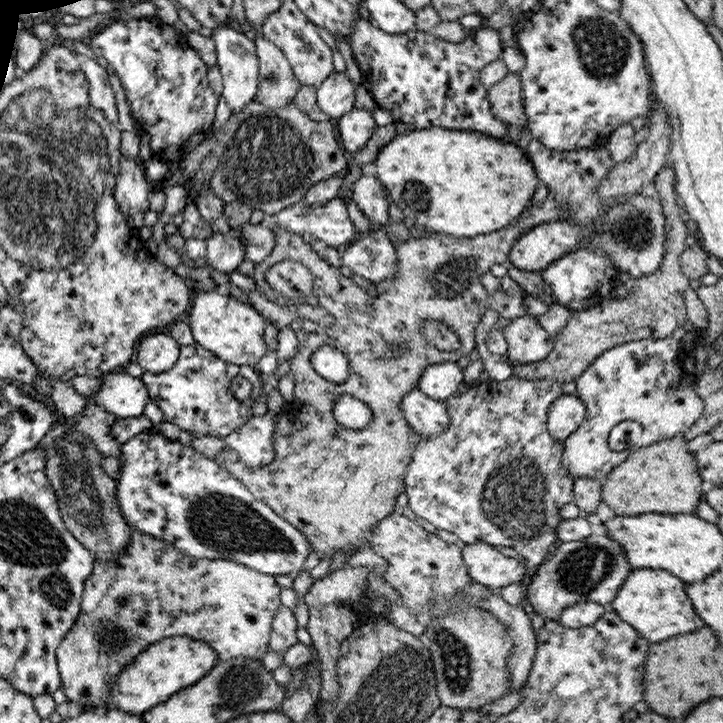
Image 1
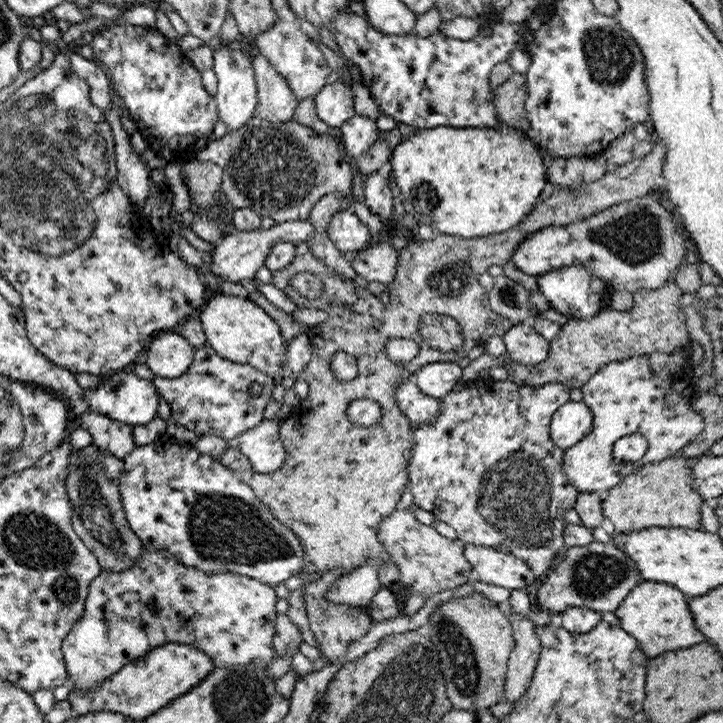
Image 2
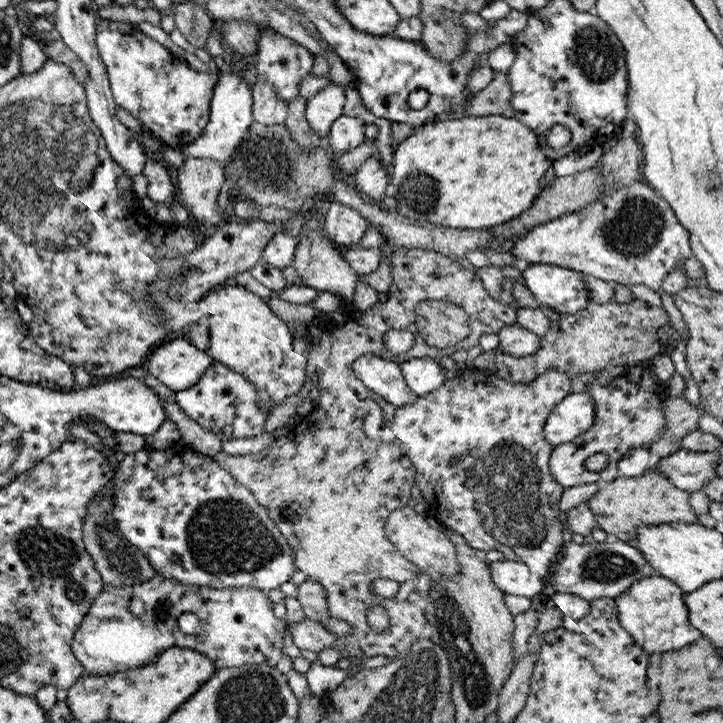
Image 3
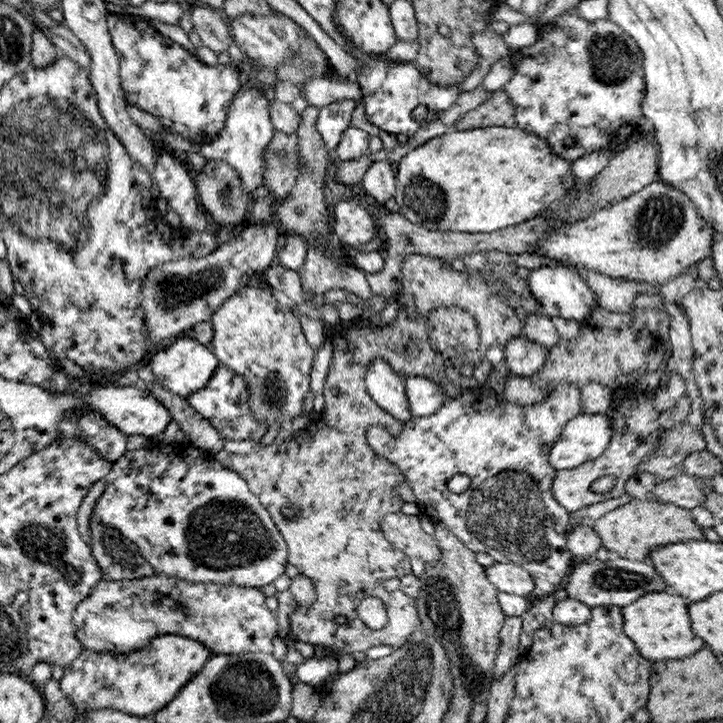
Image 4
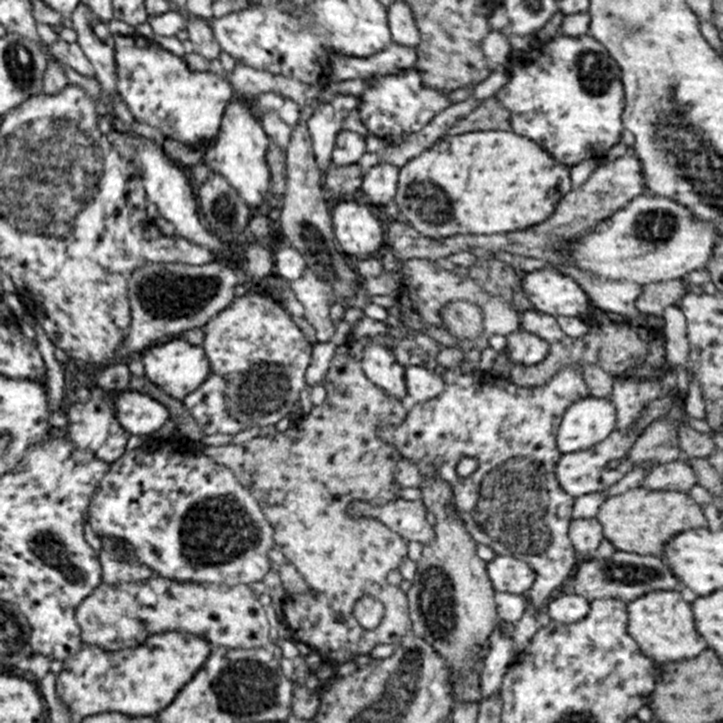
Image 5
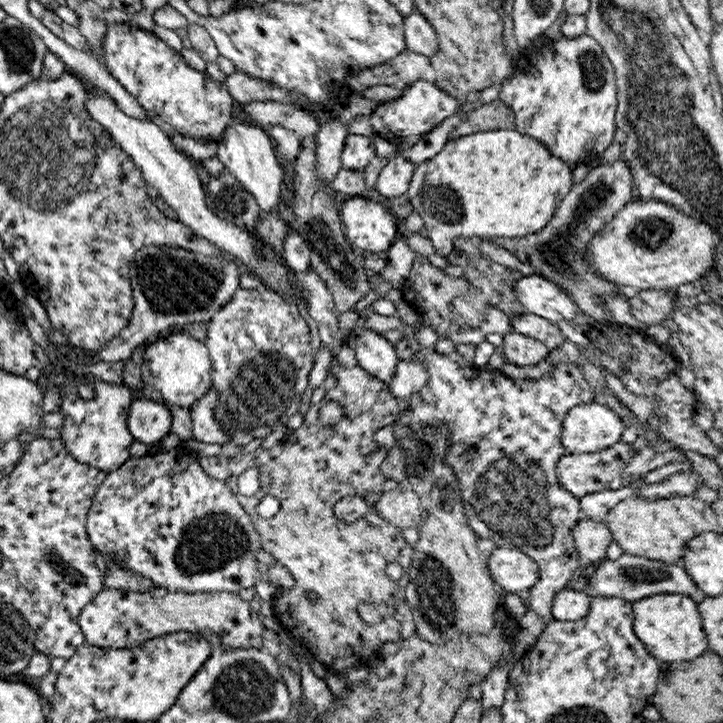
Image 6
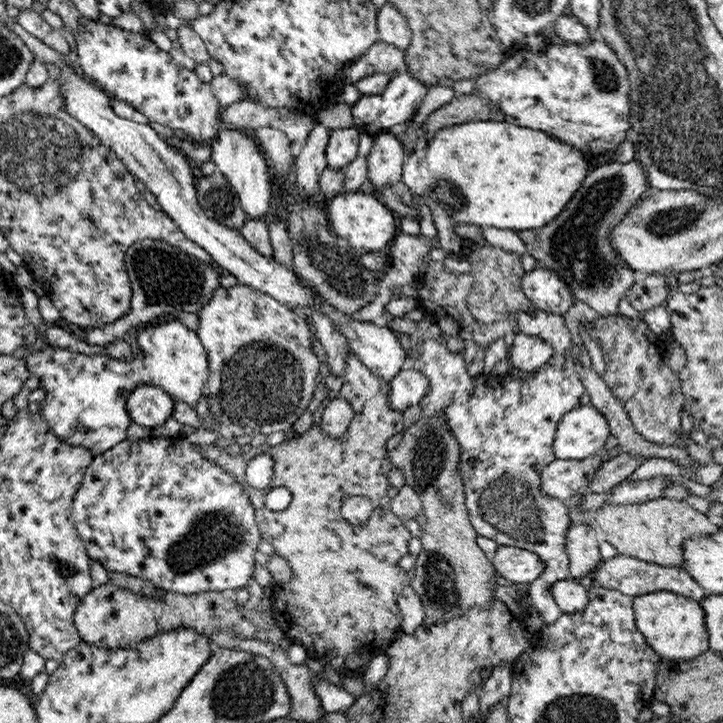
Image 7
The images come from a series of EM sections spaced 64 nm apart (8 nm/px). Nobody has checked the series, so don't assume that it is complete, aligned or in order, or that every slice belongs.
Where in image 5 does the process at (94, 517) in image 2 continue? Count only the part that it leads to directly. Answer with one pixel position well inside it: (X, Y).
(118, 563)

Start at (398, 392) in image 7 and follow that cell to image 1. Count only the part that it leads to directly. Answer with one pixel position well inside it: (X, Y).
(439, 382)

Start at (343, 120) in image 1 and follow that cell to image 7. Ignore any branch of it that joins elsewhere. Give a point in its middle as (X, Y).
(341, 148)

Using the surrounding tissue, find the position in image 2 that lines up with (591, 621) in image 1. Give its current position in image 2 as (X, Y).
(591, 630)

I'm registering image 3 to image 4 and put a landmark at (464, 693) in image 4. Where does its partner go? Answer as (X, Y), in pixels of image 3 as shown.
(470, 703)

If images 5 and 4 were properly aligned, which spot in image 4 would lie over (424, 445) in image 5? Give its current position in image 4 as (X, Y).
(419, 462)

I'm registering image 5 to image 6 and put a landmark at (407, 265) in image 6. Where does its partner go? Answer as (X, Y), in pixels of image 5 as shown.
(401, 268)

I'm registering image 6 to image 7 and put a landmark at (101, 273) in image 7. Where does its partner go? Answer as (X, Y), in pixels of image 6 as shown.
(101, 283)

